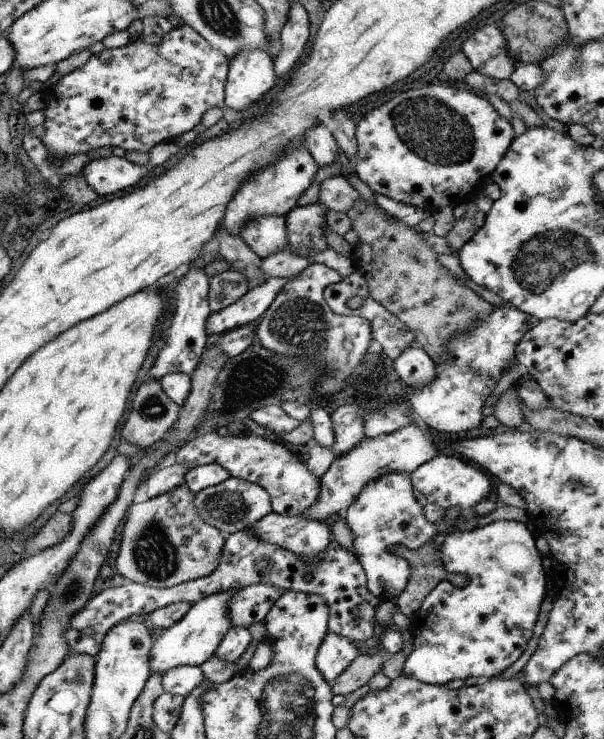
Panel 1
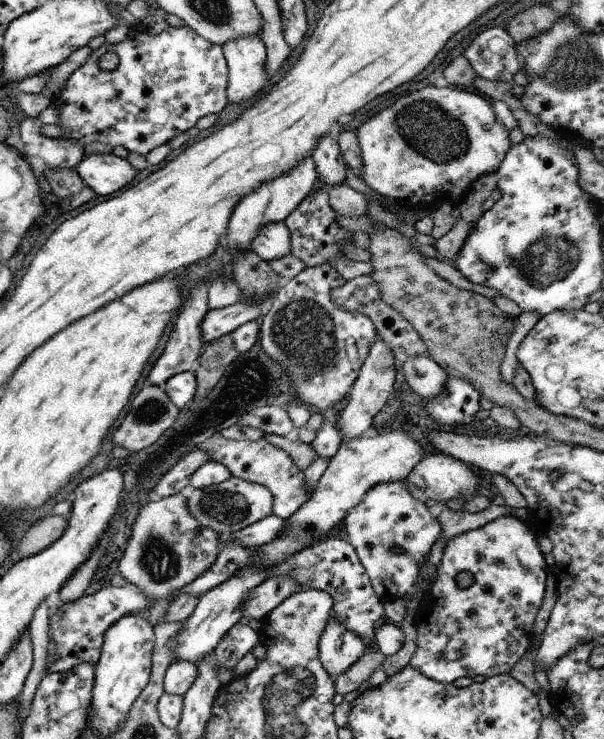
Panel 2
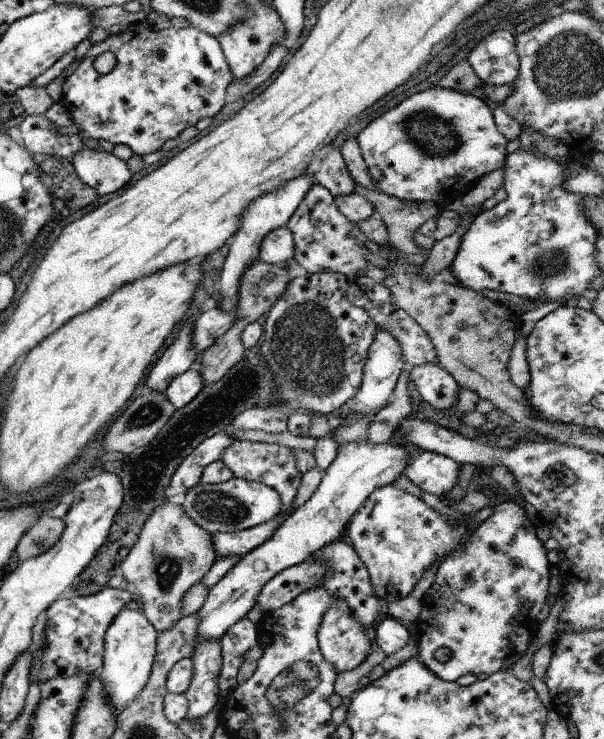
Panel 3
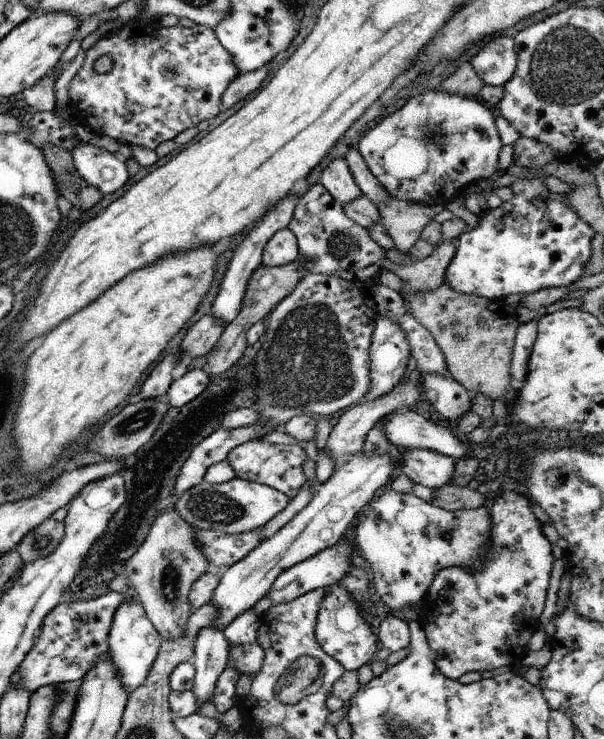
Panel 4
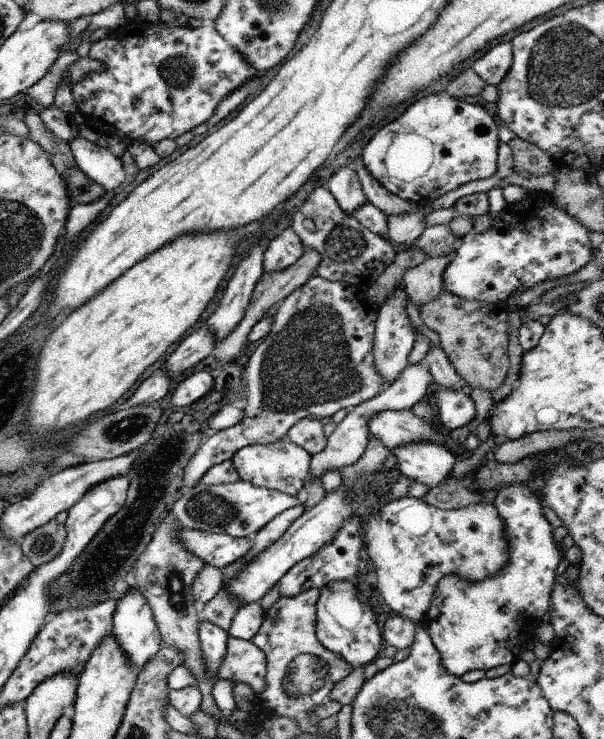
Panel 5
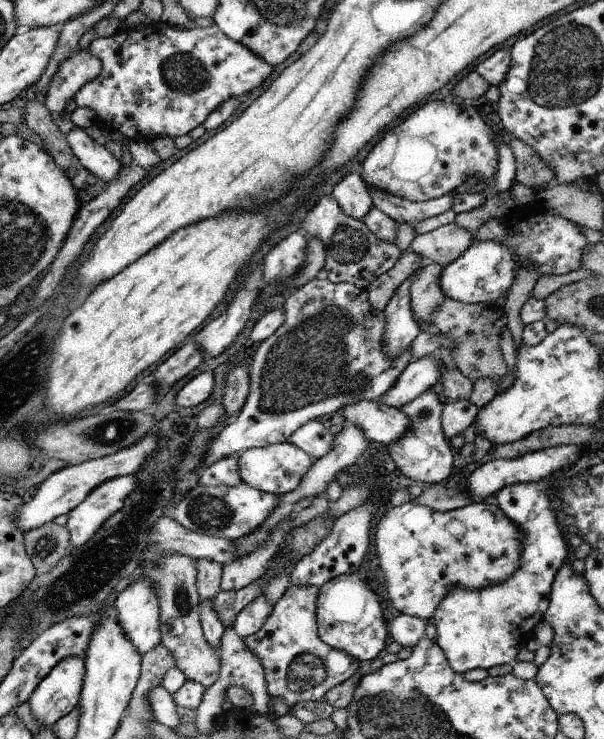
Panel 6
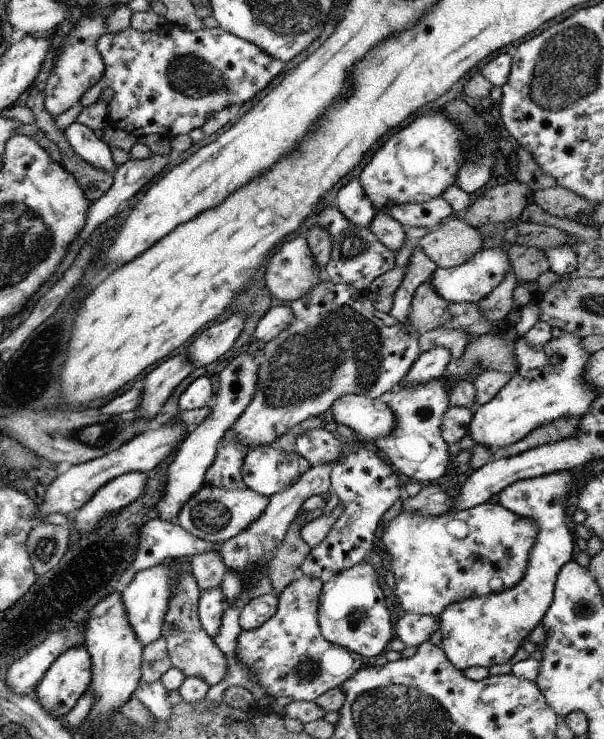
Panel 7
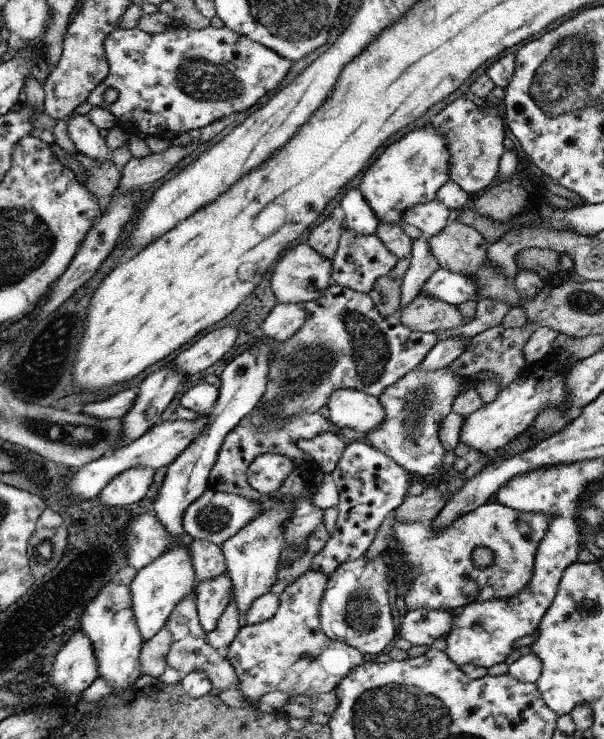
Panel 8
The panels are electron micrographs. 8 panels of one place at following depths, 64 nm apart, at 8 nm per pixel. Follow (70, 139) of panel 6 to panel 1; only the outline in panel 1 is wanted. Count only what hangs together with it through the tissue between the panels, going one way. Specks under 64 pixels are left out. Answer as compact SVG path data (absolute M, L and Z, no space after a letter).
M109 155L90 160L82 168L84 181L99 195L115 194L117 190L131 188L153 167L138 166L125 157Z

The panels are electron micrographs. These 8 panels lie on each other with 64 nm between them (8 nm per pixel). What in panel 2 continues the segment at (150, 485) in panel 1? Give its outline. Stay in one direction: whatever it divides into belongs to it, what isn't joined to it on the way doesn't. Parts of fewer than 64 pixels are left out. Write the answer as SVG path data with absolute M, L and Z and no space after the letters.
M191 449L182 456L160 479L156 482L150 495L150 500L158 500L179 493L181 488L189 484L189 477L210 460L207 451L203 449Z

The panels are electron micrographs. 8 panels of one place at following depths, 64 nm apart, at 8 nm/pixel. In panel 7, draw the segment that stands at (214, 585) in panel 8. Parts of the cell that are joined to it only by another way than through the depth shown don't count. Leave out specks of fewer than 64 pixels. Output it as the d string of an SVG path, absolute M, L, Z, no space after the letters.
M219 586L213 590L207 590L199 596L196 612L201 628L209 638L217 636L217 630L221 626L221 615L225 609L223 606L224 597Z

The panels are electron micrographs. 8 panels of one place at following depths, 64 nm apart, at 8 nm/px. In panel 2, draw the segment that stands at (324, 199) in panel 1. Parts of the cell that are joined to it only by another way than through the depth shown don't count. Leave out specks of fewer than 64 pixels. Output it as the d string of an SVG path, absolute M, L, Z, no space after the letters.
M347 184L325 188L331 210L341 216L363 216L367 210L367 199L361 193L355 192Z

